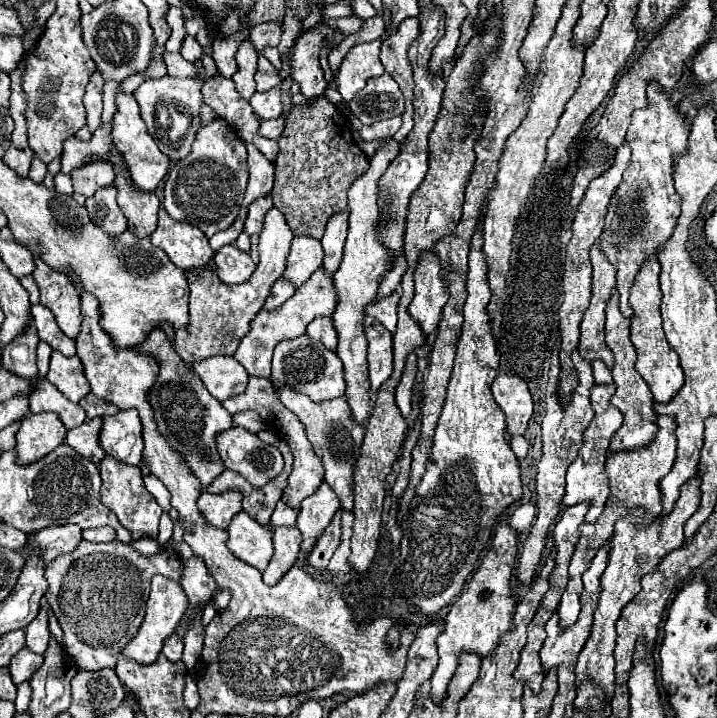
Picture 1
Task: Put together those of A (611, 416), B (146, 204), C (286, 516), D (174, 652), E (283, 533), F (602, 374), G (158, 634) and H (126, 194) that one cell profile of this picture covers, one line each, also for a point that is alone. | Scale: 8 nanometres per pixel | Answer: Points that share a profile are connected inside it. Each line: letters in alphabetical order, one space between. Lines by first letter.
A
B H
C
D
E
F
G

